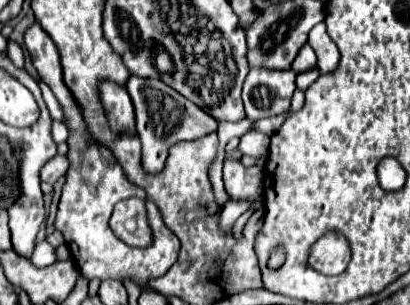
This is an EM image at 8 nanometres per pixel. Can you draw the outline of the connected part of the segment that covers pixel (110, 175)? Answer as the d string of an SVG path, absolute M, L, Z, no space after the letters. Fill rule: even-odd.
M35 22L33 26L27 28L25 46L31 54L33 66L37 68L41 80L53 90L53 94L61 102L61 106L65 110L65 118L67 118L67 128L69 128L69 140L67 140L69 154L67 156L69 156L71 166L65 176L67 182L63 186L55 228L59 232L63 232L65 242L69 244L71 254L73 254L81 274L87 276L89 280L93 280L93 278L99 278L99 280L131 278L131 280L139 282L141 286L145 286L147 280L163 276L173 266L173 262L177 260L179 246L181 246L179 238L165 226L159 208L147 198L145 190L131 184L125 178L125 174L123 174L121 166L115 162L113 154L105 146L91 142L91 138L87 136L87 128L83 124L81 110L75 104L75 100L71 98L71 92L67 90L67 86L63 82L63 70L61 70L57 46L53 44L51 36L41 28L39 22ZM131 196L137 196L137 198L145 200L145 204L147 204L147 218L149 218L149 226L153 230L153 244L147 248L127 246L109 228L109 216L113 212L113 206L117 202L121 202L123 198L131 198Z

